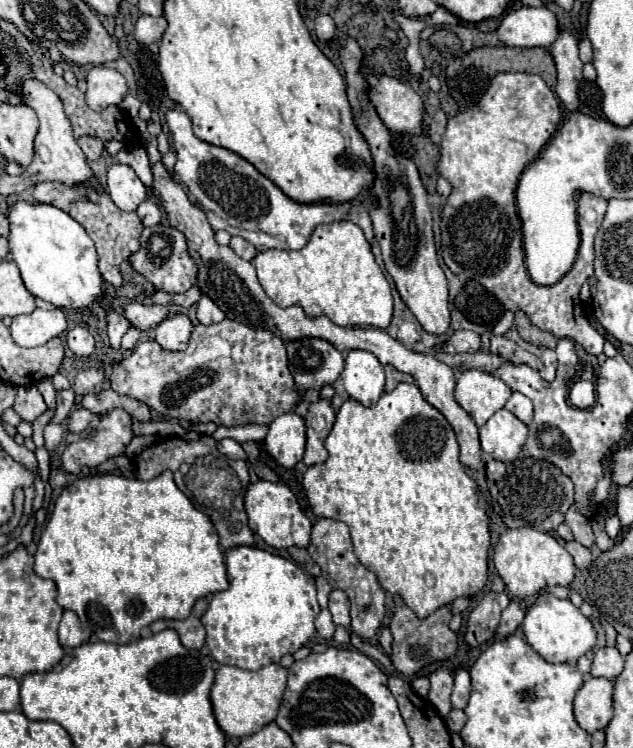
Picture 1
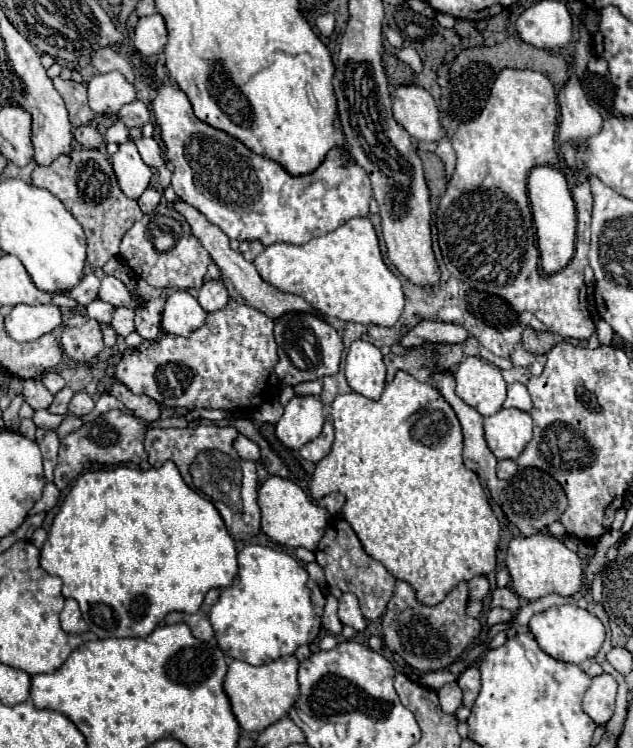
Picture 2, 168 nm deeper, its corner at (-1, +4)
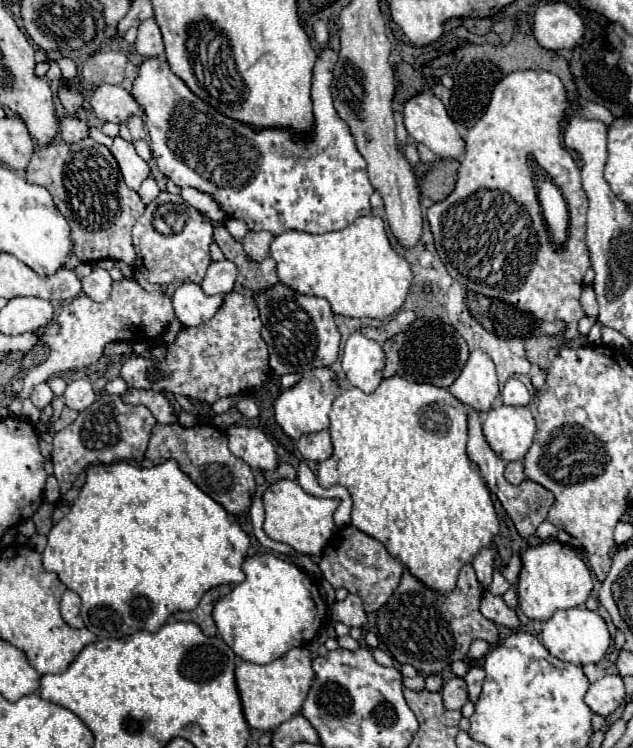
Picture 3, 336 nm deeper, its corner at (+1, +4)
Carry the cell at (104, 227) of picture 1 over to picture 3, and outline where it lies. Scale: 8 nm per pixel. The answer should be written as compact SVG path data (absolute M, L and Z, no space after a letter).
M83 138L75 144L53 142L47 148L35 150L25 174L29 184L45 186L51 192L55 206L71 226L71 238L75 242L73 254L81 262L91 264L103 258L121 260L129 266L135 262L131 228L139 216L143 216L145 206L137 192L125 186L117 160L105 146L93 138Z

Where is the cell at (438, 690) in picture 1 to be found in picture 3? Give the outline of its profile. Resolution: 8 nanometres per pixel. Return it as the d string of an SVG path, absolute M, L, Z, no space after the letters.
M451 678L443 688L441 688L441 696L443 696L443 706L447 710L461 710L463 704L467 702L467 686L463 682L463 678Z

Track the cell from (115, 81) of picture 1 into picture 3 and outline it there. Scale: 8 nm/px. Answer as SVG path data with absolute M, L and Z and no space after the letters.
M113 84L97 86L89 98L89 104L101 122L121 124L129 116L139 114L137 100L125 88Z

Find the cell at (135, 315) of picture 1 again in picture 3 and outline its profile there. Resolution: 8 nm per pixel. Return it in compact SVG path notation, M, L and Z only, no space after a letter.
M95 268L93 274L83 278L83 292L95 300L95 302L105 302L111 296L111 276L103 268Z

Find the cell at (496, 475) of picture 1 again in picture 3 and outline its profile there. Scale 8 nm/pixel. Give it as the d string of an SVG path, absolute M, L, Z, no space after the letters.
M515 461L510 462L506 465L505 468L505 478L506 480L513 484L513 485L519 485L519 482L525 478L523 476L523 463L522 461Z

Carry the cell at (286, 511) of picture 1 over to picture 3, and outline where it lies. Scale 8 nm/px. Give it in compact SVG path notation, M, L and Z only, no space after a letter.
M293 480L273 482L263 494L263 506L265 506L263 530L267 532L267 536L277 540L277 542L289 544L299 554L319 556L323 546L327 544L327 540L335 532L333 512L337 510L339 500L335 500L335 498L331 498L331 500L315 498L315 496L303 492L303 488L299 484L295 484Z

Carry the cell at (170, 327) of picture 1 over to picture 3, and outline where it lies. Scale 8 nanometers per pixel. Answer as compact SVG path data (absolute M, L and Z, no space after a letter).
M181 284L171 300L175 316L183 326L199 326L215 316L223 296L205 296L199 284Z

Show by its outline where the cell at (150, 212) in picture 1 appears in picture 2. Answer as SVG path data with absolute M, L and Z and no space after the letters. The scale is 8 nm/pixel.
M147 188L141 196L139 196L139 206L141 206L141 210L145 212L145 214L149 214L149 212L153 212L155 210L155 206L159 204L159 200L161 200L161 194L155 190L155 188Z

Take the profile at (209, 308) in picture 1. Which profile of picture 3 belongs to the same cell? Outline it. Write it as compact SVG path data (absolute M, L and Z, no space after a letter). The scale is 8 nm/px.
M219 260L219 262L211 262L201 288L207 296L215 296L215 294L227 294L233 290L235 286L235 278L237 278L237 268L235 264L231 264L229 260Z

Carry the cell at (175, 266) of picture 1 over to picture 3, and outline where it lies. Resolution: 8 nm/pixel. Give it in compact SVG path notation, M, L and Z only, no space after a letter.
M161 192L145 210L145 214L135 222L133 226L133 246L137 252L137 260L135 260L135 268L143 268L145 270L145 278L151 284L185 284L185 282L195 282L201 284L211 258L209 258L209 244L213 242L213 226L209 222L203 222L203 218L199 216L199 212L195 208L189 206L189 218L183 226L183 230L179 234L169 234L169 236L161 236L155 228L153 228L153 214L157 210L159 204L165 202L183 202L183 198L179 194L169 194L169 192Z

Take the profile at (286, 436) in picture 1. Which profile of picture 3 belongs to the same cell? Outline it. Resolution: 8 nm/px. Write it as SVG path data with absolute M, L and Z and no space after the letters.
M317 368L315 372L305 372L303 380L295 384L291 390L287 390L285 394L281 394L279 400L275 402L275 420L281 426L281 430L293 440L299 440L301 434L327 430L329 410L337 392L339 392L339 386L337 386L335 374L329 368Z

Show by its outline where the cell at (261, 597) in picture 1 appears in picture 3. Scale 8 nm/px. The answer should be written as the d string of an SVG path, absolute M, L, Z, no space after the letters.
M271 552L245 558L243 572L245 580L213 608L213 620L225 644L247 662L269 664L291 648L311 642L327 618L327 604L313 580L295 562Z

